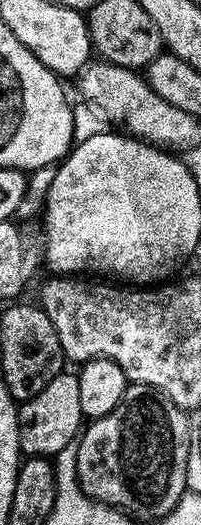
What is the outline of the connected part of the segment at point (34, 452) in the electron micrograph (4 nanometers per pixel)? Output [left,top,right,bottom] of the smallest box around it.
[19,373,85,458]

